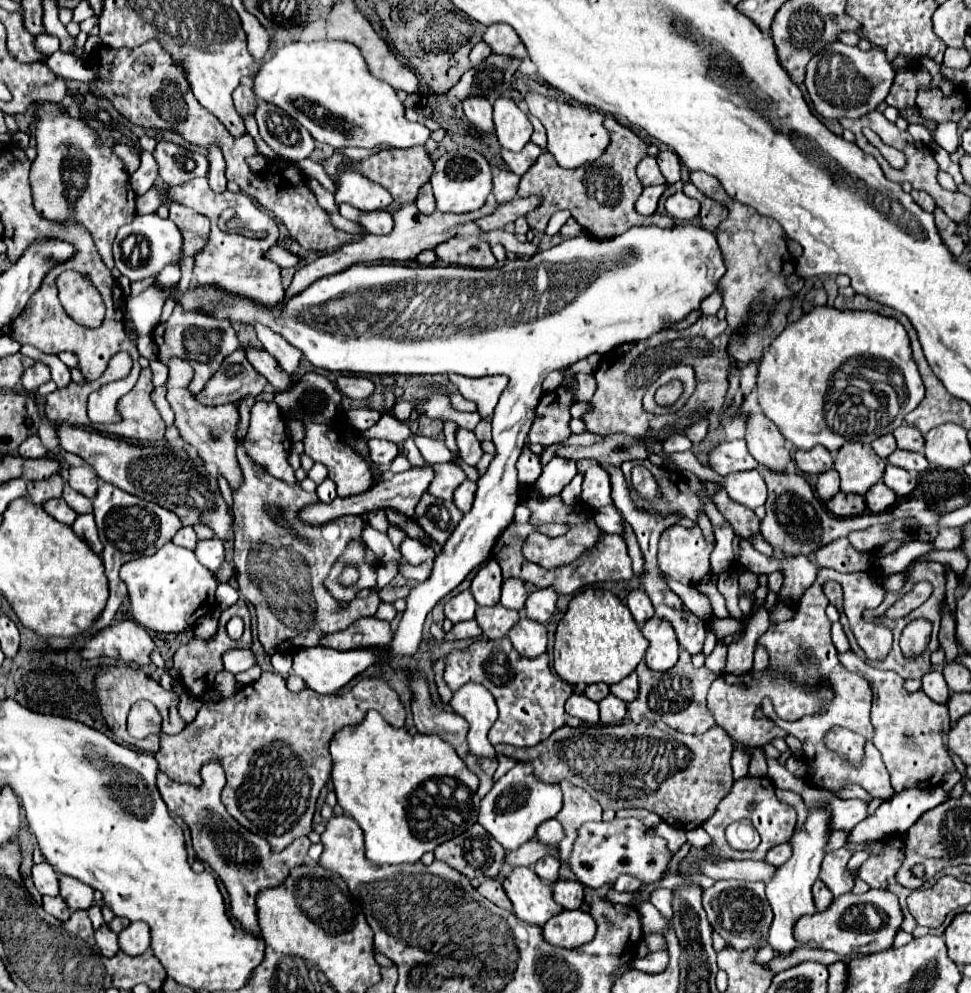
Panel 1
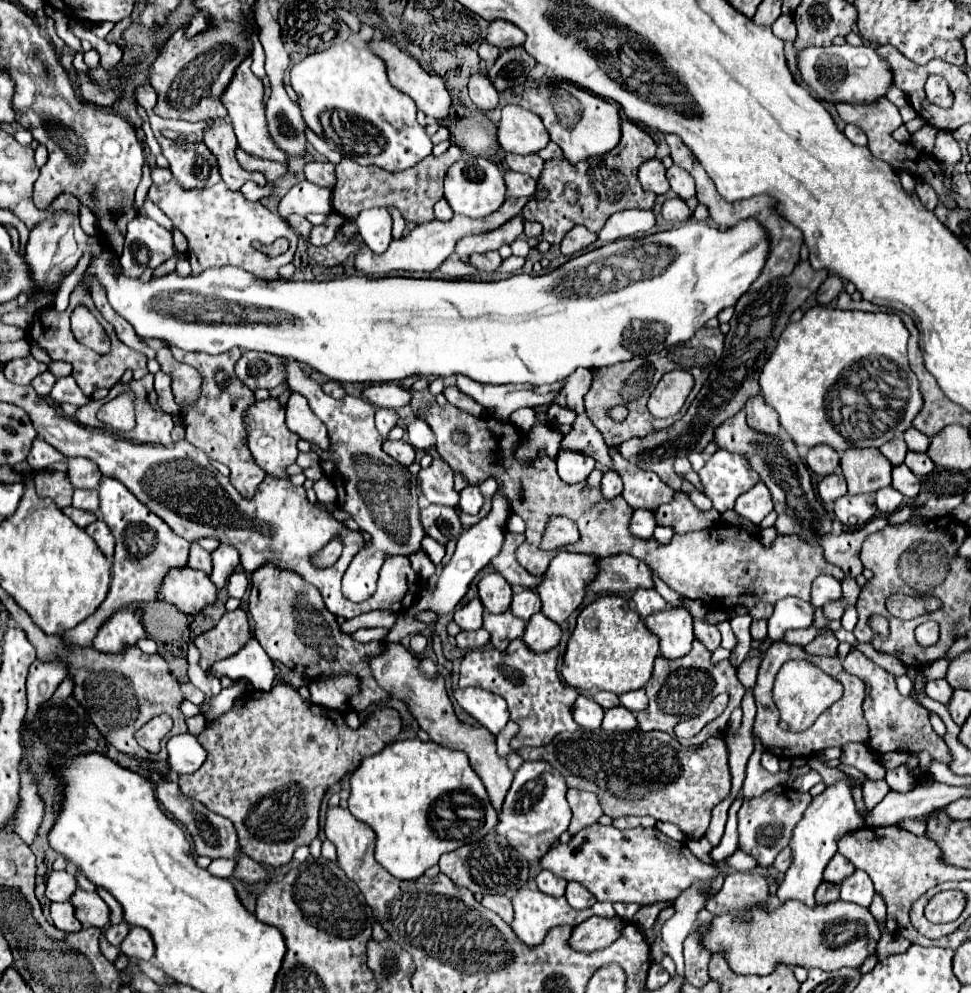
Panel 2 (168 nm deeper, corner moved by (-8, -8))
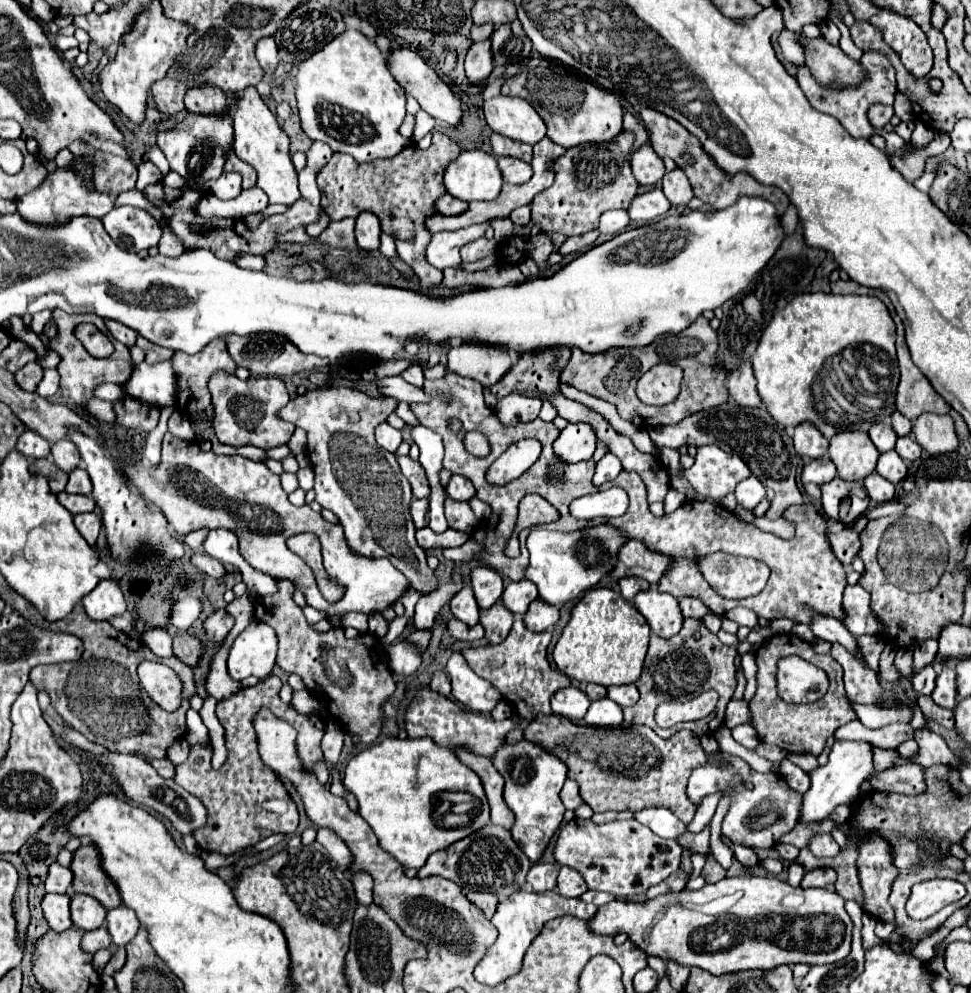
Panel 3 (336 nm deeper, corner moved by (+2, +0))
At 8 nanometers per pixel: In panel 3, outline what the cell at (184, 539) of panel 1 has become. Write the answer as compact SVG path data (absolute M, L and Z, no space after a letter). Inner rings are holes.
M194 553L194 555L190 557L190 561L192 561L192 565L194 565L200 573L206 573L206 575L210 575L210 577L214 577L214 579L222 579L222 575L226 573L226 569L224 569L222 563L218 563L216 559L212 559L212 557L204 555L204 553Z

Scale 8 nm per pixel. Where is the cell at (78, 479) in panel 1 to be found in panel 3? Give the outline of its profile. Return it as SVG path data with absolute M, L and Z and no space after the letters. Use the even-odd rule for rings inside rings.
M56 441L52 445L52 457L54 463L64 471L70 473L80 465L80 451L76 451L76 445L72 441Z

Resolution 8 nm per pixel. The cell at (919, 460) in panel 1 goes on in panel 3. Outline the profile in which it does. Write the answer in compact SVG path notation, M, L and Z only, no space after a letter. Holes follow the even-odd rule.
M908 435L908 437L900 437L898 439L898 443L896 443L896 449L894 449L904 461L916 461L916 459L920 459L920 445L914 441L914 437L912 435Z

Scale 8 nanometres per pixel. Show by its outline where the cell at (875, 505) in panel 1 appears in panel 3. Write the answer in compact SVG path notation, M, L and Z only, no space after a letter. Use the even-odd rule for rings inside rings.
M878 473L868 475L868 477L864 479L864 487L866 487L866 491L868 491L868 495L870 495L870 499L872 499L874 503L886 503L886 501L890 501L890 499L894 497L894 493L896 493L896 487L894 487L890 481L886 481L884 477L880 477Z

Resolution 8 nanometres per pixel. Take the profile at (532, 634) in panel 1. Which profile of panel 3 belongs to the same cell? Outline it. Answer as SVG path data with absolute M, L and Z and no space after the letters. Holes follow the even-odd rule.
M534 599L534 601L530 603L526 615L524 615L524 625L526 625L530 631L540 633L540 631L552 629L552 627L556 625L558 617L560 617L560 615L558 615L558 607L548 605L548 603L544 603L542 599Z

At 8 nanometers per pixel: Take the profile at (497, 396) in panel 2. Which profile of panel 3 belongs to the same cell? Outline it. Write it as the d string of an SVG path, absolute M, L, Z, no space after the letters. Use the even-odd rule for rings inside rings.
M464 343L460 347L452 347L448 351L446 369L478 381L484 387L498 383L514 365L514 355L508 351L502 353L498 349L490 349L488 345Z

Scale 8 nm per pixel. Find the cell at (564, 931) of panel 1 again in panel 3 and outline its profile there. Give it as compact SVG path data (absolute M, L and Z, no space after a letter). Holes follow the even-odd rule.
M738 875L738 877L726 877L714 885L704 885L698 891L668 893L644 903L634 903L634 901L606 903L598 907L592 919L588 919L588 927L592 927L592 933L598 935L628 933L630 941L634 941L648 955L674 959L680 965L690 965L690 967L696 965L710 971L712 975L724 975L746 969L776 969L778 965L794 965L794 963L824 965L824 963L842 961L850 953L854 923L848 911L844 909L844 899L836 895L836 891L790 887L788 883L776 877Z

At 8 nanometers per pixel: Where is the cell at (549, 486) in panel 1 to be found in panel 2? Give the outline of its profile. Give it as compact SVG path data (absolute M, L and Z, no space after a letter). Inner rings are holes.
M562 449L556 459L558 459L558 475L566 483L580 483L596 467L596 459L580 453L580 451Z

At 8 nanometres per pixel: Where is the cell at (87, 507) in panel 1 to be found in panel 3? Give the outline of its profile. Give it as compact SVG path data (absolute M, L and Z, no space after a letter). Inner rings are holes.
M78 467L78 469L74 469L74 471L70 473L66 491L68 491L68 493L78 493L78 495L90 495L90 493L92 493L90 477L88 477L88 473L86 473L82 467Z

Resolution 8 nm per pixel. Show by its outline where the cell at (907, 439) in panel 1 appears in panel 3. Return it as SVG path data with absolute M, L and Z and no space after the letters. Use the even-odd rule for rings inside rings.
M894 411L894 415L892 415L892 429L896 431L898 437L906 437L906 435L912 433L912 423L902 413Z

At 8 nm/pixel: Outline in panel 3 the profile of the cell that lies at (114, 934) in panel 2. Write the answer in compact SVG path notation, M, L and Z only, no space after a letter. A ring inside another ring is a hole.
M98 927L96 931L84 933L82 937L82 949L88 953L96 953L98 949L110 949L110 945L112 945L112 939L106 927Z

